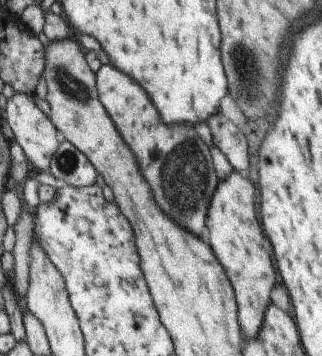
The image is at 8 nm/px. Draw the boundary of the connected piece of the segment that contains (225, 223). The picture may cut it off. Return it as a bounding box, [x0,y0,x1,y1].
[206,170,277,340]

